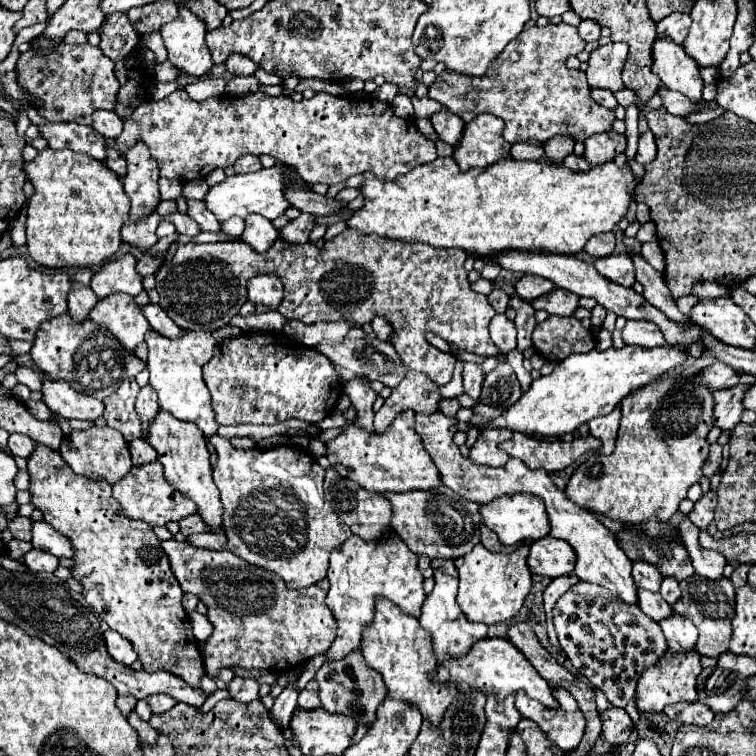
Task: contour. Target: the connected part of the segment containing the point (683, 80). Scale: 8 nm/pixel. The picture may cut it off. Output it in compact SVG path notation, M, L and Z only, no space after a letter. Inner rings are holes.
M656 38L652 46L652 70L660 76L662 84L670 90L682 92L692 102L702 102L704 80L700 78L698 64L668 38Z

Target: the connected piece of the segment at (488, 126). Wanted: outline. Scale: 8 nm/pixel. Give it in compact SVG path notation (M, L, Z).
M480 114L464 126L464 136L454 148L454 160L462 170L488 168L510 156L510 144L502 136L504 122L490 114Z

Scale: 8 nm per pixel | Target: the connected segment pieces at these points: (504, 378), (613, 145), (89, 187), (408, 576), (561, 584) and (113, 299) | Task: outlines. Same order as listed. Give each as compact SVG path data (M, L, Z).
M498 364L486 374L482 384L482 402L494 408L506 408L522 396L520 382L508 364Z
M604 132L604 134L590 136L584 142L584 146L586 146L584 158L592 166L600 166L604 162L612 162L618 154L626 152L626 136L616 132Z
M42 150L32 162L24 164L24 170L34 184L34 196L28 202L28 218L26 218L26 246L30 256L46 268L90 268L100 266L110 260L120 250L120 228L128 222L130 200L124 194L122 182L116 172L106 168L104 162L94 160L86 154L70 152L70 150Z
M396 534L386 538L386 540L380 540L380 542L364 542L360 536L352 536L348 542L344 542L338 550L332 552L330 568L328 568L330 590L328 590L328 596L326 596L326 604L332 610L338 628L336 628L336 640L332 642L332 646L324 654L326 662L342 660L350 652L362 648L362 632L374 620L374 606L376 606L378 598L388 598L402 612L420 618L420 612L422 612L422 606L424 606L424 600L426 600L426 592L424 592L424 586L422 586L424 578L422 578L422 574L416 566L416 560L418 560L418 556L414 552L410 552L408 546Z
M574 571L570 574L565 574L564 576L560 576L552 580L552 582L548 585L547 589L543 594L544 598L544 610L546 613L546 626L547 626L547 634L550 640L550 643L559 648L559 654L565 656L564 651L559 645L554 624L553 624L553 609L557 600L570 589L571 586L576 584L580 579Z
M122 292L98 300L90 312L90 318L96 324L106 326L112 332L112 336L120 340L124 350L132 354L136 346L144 342L144 334L152 330L142 310L134 304L134 298Z

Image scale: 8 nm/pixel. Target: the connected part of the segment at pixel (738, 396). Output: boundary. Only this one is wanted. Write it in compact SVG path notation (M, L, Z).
M734 386L728 390L714 392L714 426L722 432L730 432L744 412L742 396L748 386Z

